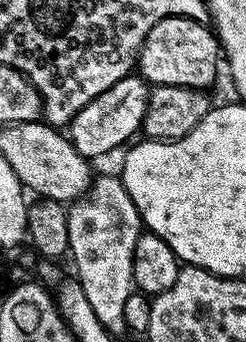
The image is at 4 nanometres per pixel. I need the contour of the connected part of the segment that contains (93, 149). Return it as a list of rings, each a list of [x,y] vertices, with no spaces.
[[[139,74],[127,75],[122,81],[110,85],[106,93],[98,93],[90,105],[86,105],[72,118],[66,134],[82,158],[96,161],[99,155],[108,155],[115,147],[123,148],[133,138],[131,135],[143,128],[149,90],[149,84]]]

